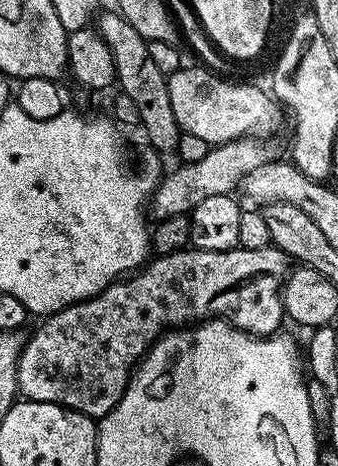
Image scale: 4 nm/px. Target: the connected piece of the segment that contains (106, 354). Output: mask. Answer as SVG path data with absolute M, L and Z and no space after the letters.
M189 247L179 249L177 253L153 256L131 275L106 286L97 297L68 305L58 313L45 316L41 320L44 322L33 333L31 331L21 351L16 367L16 388L30 401L64 405L93 419L105 417L124 394L128 378L140 358L169 327L219 319L229 321L254 337L273 336L283 326L280 324L286 321L280 287L289 269L289 258L275 247L258 251L239 247L206 251Z

